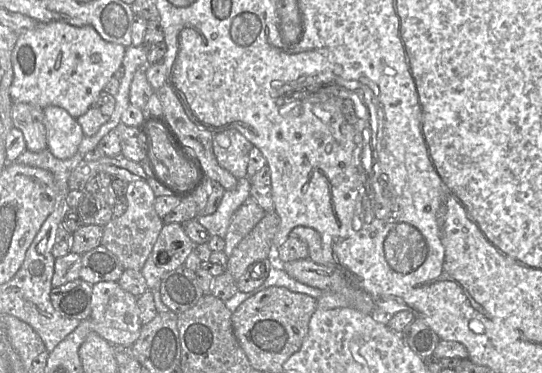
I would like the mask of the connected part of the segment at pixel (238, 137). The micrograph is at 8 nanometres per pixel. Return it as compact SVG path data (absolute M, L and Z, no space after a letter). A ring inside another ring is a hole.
M228 129L213 136L213 152L219 165L235 178L247 176L249 153L254 145L239 131Z

